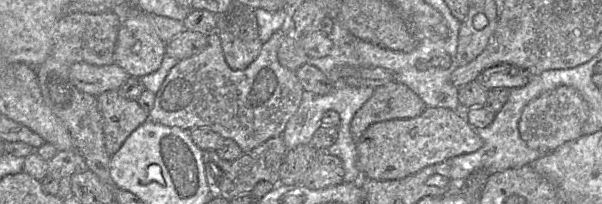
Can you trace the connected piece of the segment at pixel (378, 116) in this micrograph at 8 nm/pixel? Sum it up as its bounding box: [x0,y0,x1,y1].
[351,82,427,141]

